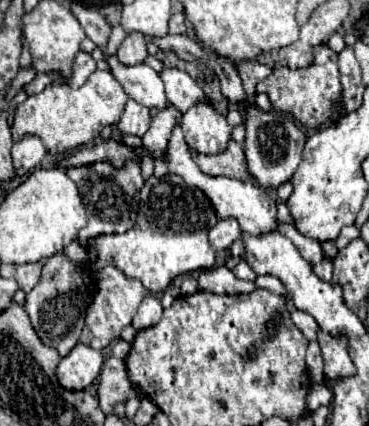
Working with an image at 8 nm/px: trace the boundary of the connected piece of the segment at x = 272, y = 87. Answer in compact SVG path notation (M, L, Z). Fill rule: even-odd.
M326 44L314 48L314 62L306 68L288 70L288 68L274 68L264 82L256 86L256 92L266 92L272 100L274 110L292 114L298 122L306 128L318 128L326 120L336 120L338 112L332 110L332 102L340 98L340 78L338 69L338 54L330 50Z

